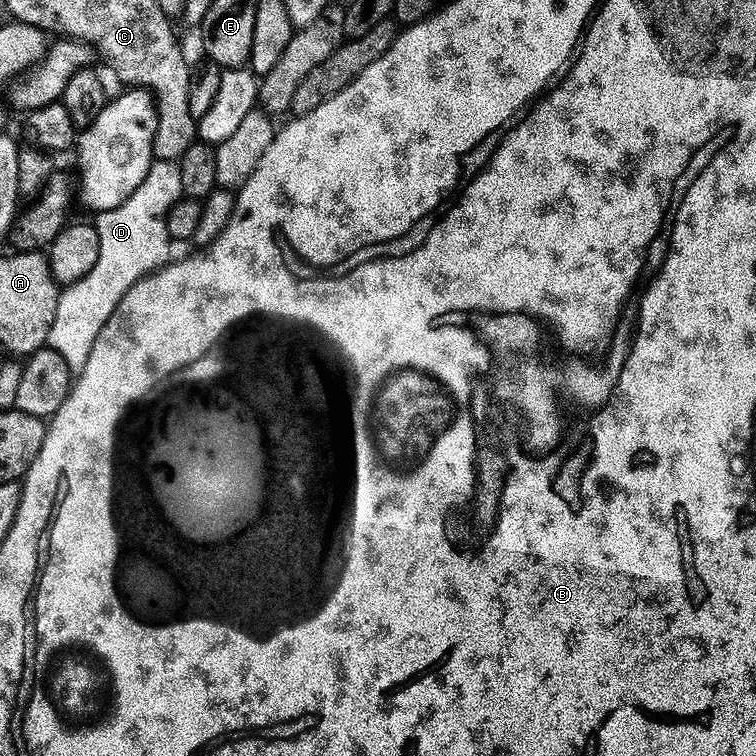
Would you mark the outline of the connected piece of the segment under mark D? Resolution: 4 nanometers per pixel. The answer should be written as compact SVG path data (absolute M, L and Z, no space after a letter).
M158 160L149 165L148 172L142 175L142 186L138 186L126 202L95 217L98 262L94 262L94 270L90 270L90 274L67 285L58 298L58 310L54 314L54 326L50 326L47 347L62 354L73 370L86 366L94 338L98 338L102 326L106 326L126 290L130 290L130 286L137 284L143 276L169 263L167 214L182 196L179 163Z

